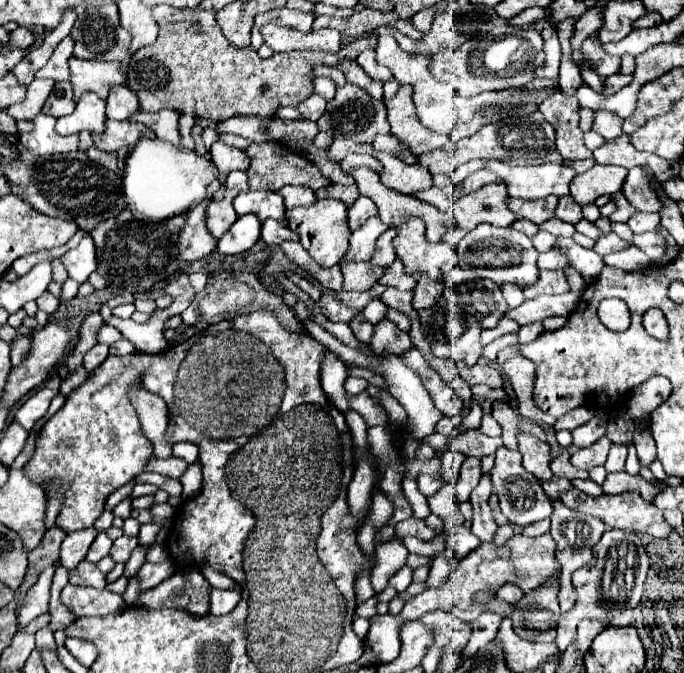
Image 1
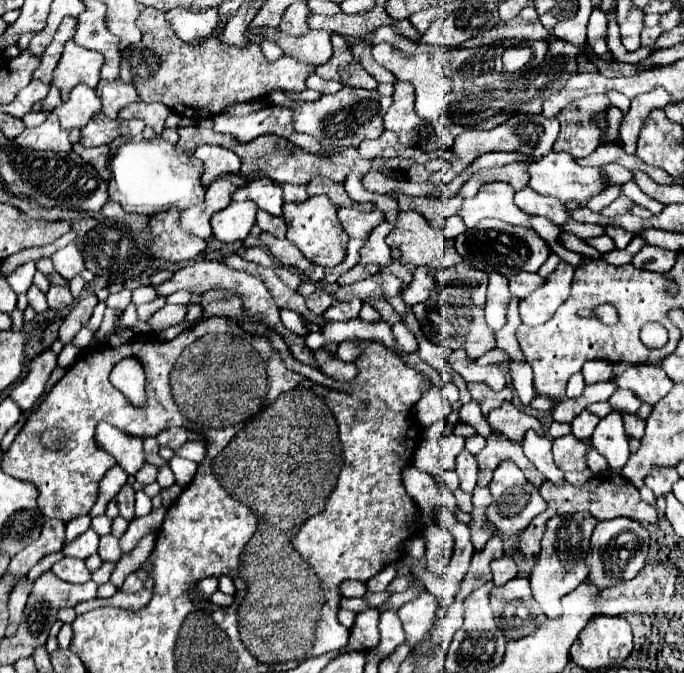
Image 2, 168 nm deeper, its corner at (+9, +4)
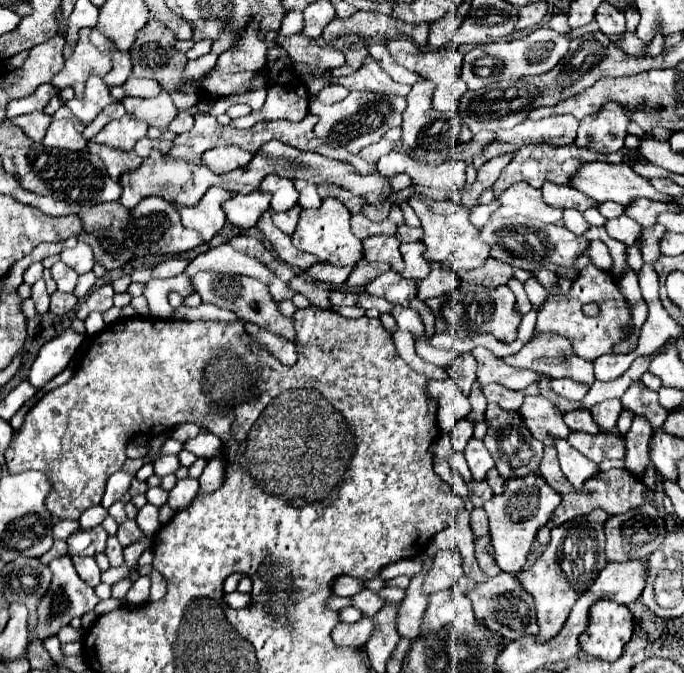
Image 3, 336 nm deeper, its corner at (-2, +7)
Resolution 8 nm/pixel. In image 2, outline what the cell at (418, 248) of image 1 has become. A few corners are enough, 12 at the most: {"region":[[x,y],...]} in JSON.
{"region":[[400,212],[386,242],[408,266],[438,272],[464,258],[418,212]]}

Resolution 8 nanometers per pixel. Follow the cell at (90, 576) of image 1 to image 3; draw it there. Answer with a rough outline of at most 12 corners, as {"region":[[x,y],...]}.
{"region":[[71,557],[87,585],[101,583],[101,571],[93,557]]}

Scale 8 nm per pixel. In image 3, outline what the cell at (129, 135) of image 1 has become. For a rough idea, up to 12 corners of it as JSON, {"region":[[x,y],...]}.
{"region":[[135,115],[109,121],[95,137],[121,151],[131,151],[147,135]]}

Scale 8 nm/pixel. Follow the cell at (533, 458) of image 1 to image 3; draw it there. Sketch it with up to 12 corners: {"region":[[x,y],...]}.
{"region":[[565,439],[555,441],[561,471],[575,489],[599,467]]}

